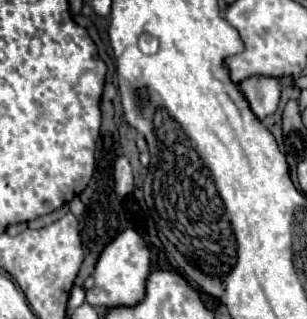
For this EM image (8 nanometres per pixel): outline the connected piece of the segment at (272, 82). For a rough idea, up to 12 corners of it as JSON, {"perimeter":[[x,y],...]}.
{"perimeter":[[269,75],[245,79],[251,109],[265,119],[277,109],[283,89]]}

